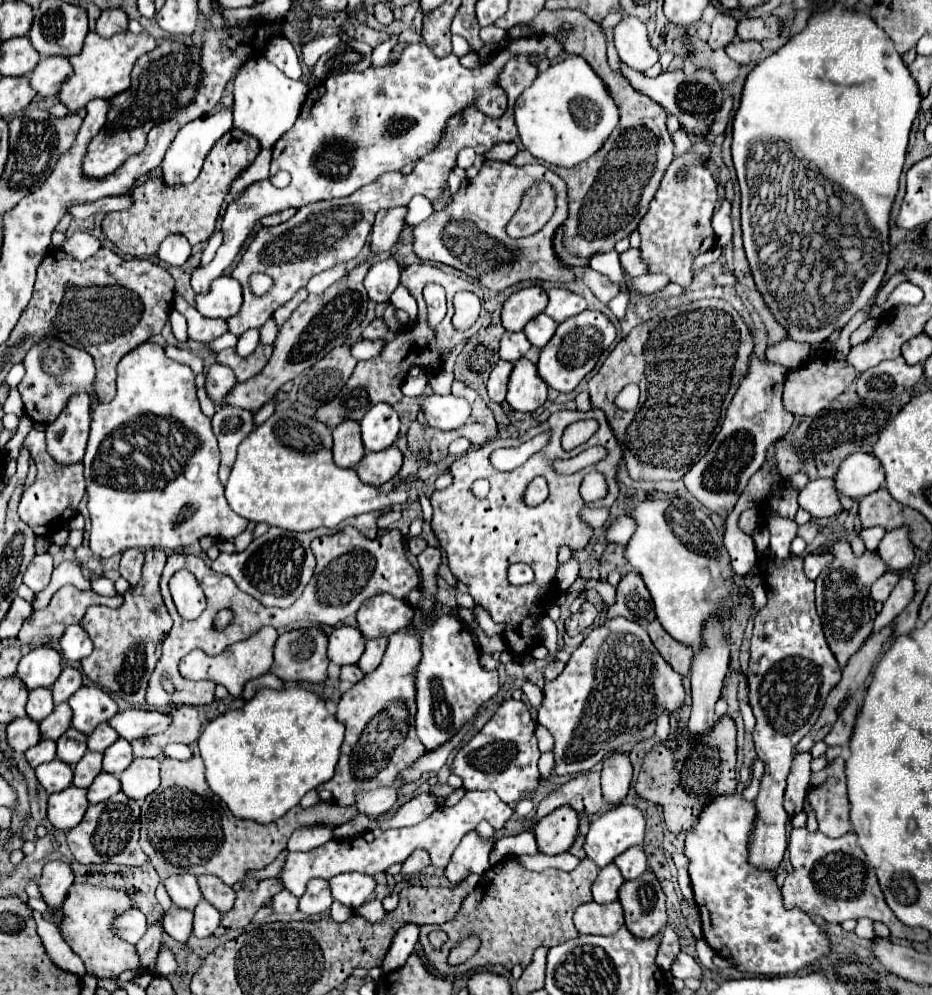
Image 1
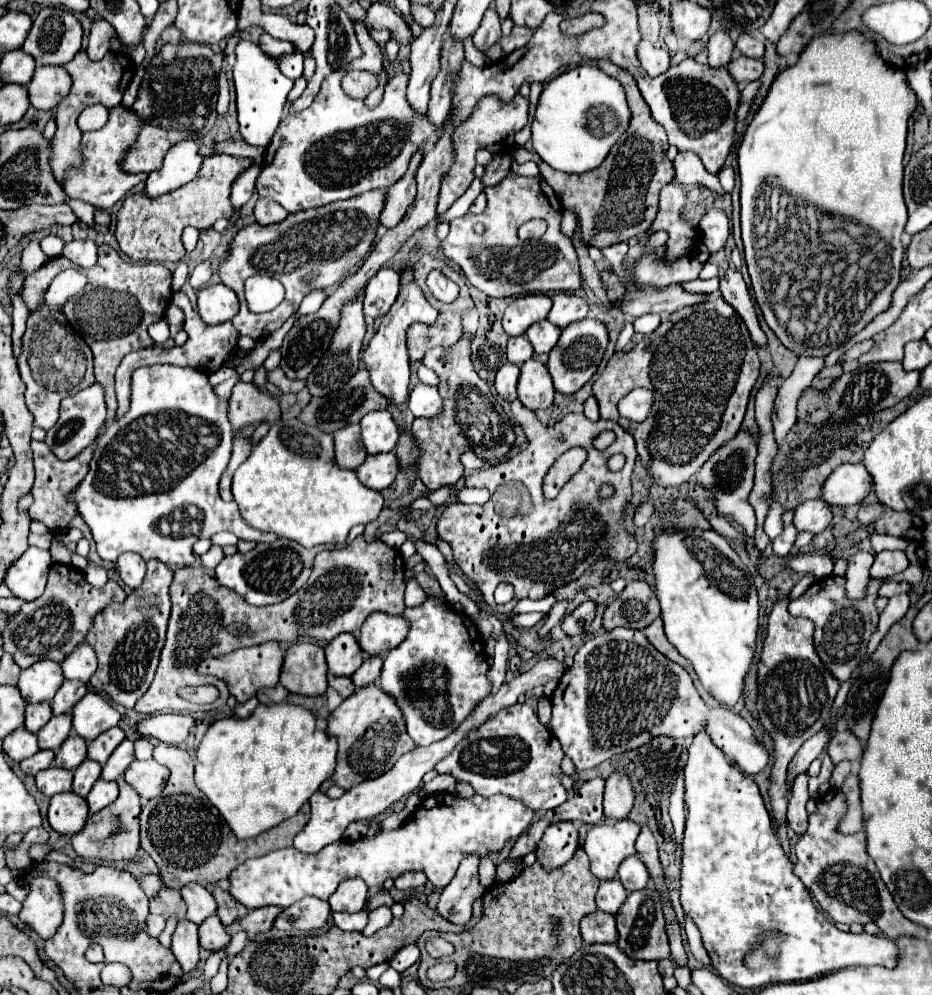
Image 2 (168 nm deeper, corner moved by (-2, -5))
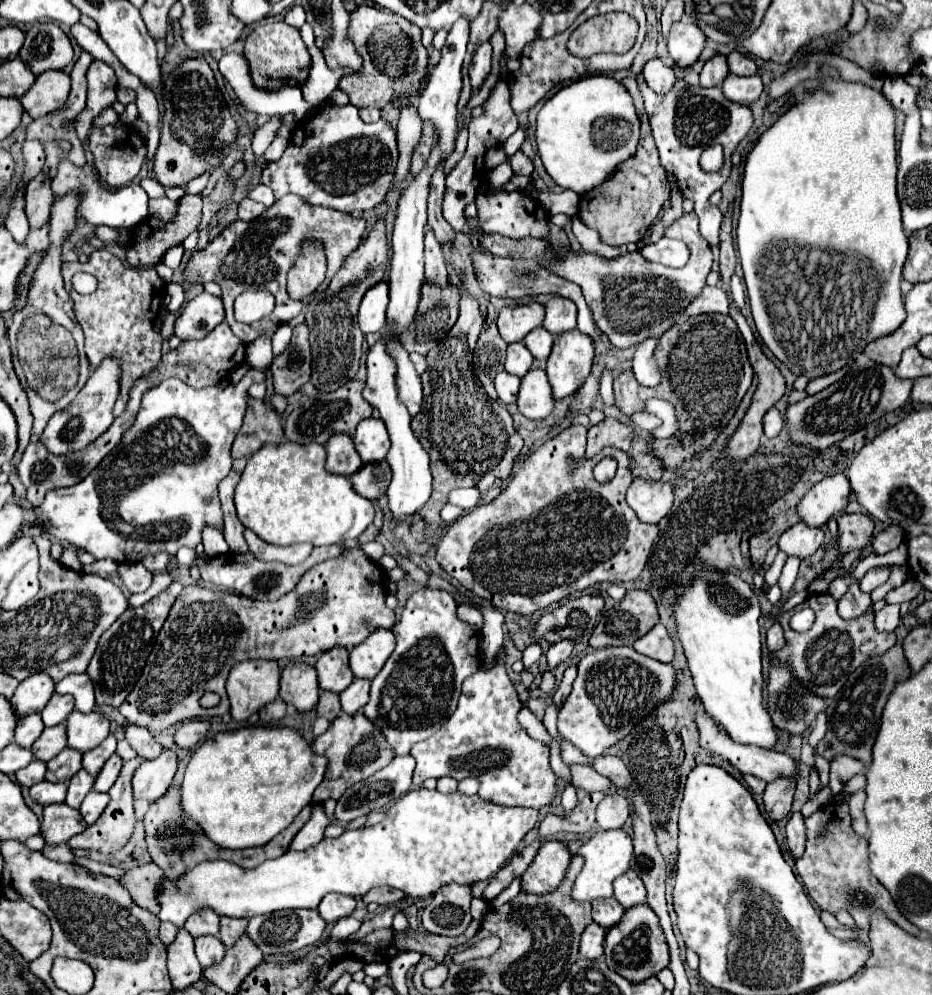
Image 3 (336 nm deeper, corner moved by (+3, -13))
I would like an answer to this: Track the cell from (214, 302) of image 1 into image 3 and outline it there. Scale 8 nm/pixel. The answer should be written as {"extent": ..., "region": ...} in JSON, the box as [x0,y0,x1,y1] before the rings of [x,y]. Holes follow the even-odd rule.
{"extent":[174,293,224,339],"region":[[[200,293],[186,303],[182,315],[174,325],[174,333],[180,339],[200,339],[206,337],[216,325],[224,321],[224,303],[220,297]]]}

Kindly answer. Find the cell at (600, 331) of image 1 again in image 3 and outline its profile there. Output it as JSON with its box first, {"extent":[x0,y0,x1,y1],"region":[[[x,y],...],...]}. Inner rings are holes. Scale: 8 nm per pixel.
{"extent":[548,331,594,399],"region":[[[566,331],[554,337],[552,353],[548,357],[548,381],[554,399],[574,395],[590,377],[594,361],[592,339],[582,331]]]}

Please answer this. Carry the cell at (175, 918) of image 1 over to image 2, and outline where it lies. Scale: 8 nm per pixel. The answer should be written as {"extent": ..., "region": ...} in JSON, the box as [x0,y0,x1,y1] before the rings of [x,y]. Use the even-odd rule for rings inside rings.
{"extent":[171,919,199,973],"region":[[[187,919],[179,921],[175,933],[173,933],[173,943],[171,951],[181,965],[183,973],[193,971],[199,965],[199,941],[197,941],[197,925],[189,923]]]}

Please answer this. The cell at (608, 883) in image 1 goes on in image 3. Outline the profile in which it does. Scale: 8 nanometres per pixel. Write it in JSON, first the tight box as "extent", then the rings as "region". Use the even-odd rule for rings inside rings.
{"extent":[592,897,624,929],"region":[[[614,897],[592,901],[592,917],[598,925],[606,929],[614,927],[622,919],[622,915],[624,915],[624,907]]]}

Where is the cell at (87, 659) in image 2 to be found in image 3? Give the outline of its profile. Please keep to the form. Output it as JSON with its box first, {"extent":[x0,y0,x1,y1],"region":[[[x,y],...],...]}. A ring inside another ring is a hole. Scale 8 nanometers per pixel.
{"extent":[56,673,94,713],"region":[[[88,673],[66,675],[62,681],[56,683],[56,693],[72,695],[76,699],[76,709],[82,713],[88,713],[94,709],[94,689]]]}

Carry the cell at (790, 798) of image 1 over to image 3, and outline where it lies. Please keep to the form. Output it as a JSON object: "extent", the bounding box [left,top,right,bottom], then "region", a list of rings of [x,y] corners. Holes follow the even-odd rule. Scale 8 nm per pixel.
{"extent":[786,811,806,859],"region":[[[794,811],[786,823],[786,841],[792,855],[798,859],[804,853],[804,845],[806,845],[806,827],[800,811]]]}

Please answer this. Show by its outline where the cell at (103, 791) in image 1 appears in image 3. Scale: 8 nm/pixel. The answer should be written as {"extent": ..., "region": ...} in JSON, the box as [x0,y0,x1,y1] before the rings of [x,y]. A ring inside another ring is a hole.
{"extent":[80,791,110,825],"region":[[[90,791],[90,793],[86,795],[86,799],[82,801],[82,807],[80,807],[80,813],[82,813],[84,821],[86,821],[88,825],[92,825],[92,823],[102,815],[102,811],[104,811],[106,805],[108,805],[108,801],[110,801],[110,795],[108,795],[108,793]]]}

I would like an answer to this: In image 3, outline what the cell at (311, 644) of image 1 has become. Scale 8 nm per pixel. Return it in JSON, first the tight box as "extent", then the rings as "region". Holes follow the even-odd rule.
{"extent":[280,663,320,711],"region":[[[292,663],[282,669],[282,679],[280,679],[280,697],[286,703],[294,703],[298,711],[310,711],[318,703],[320,695],[320,685],[318,685],[318,675],[316,669],[308,663]]]}

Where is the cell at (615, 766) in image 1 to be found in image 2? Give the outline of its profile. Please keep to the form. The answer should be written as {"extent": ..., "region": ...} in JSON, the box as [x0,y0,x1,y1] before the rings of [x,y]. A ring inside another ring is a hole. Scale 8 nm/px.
{"extent":[605,773,633,819],"region":[[[613,773],[605,783],[605,817],[625,819],[633,807],[633,787],[627,775]]]}

